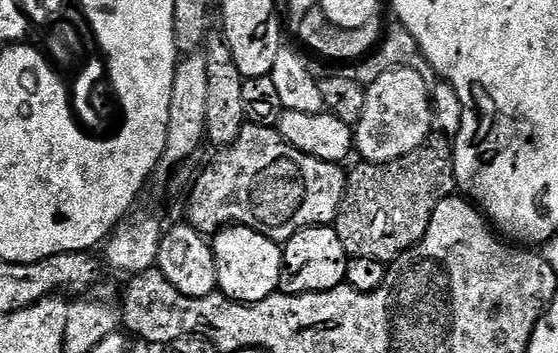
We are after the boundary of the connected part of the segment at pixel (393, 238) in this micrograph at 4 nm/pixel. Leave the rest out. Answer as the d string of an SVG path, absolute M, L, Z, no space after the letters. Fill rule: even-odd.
M426 135L410 152L397 157L396 160L389 160L386 164L361 162L354 172L348 173L335 227L339 242L343 242L350 257L375 258L382 262L396 260L408 248L415 247L423 238L423 234L427 234L427 226L431 222L431 214L435 214L435 206L439 206L439 202L458 191L450 137L448 140L445 136L433 135Z

